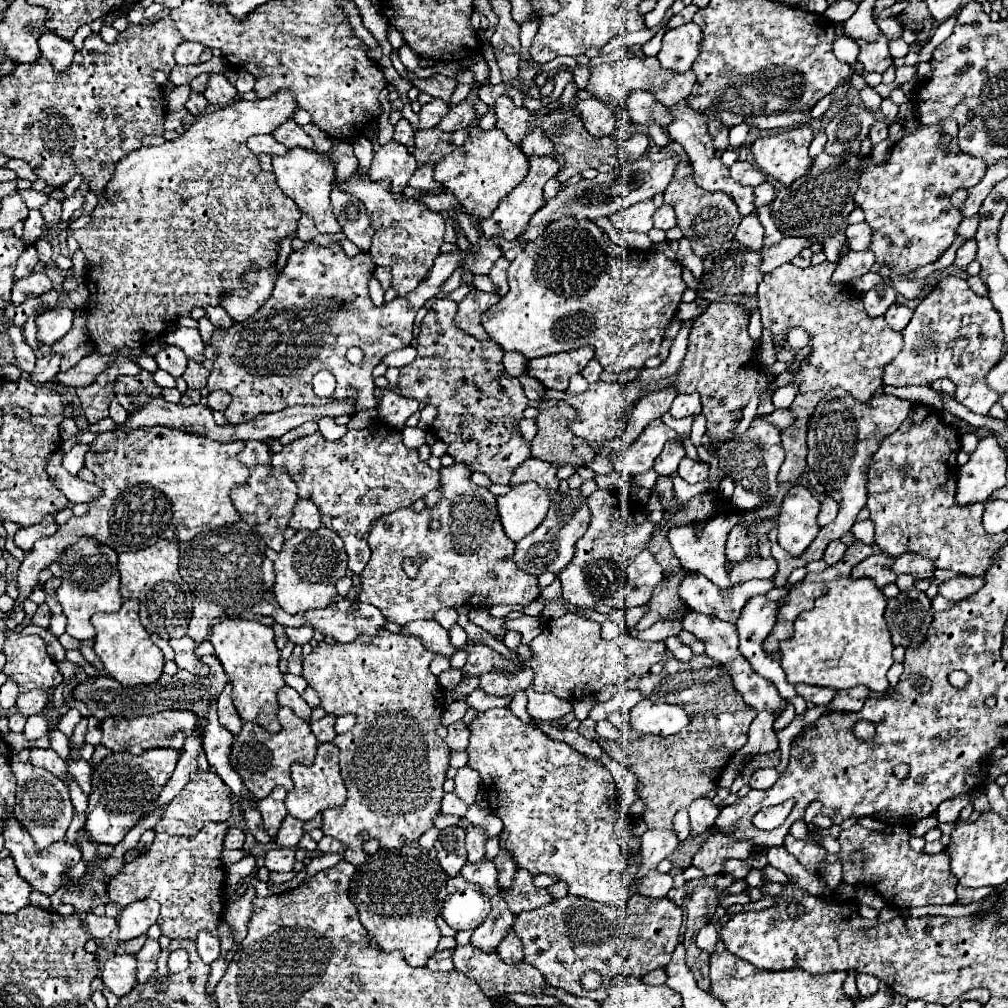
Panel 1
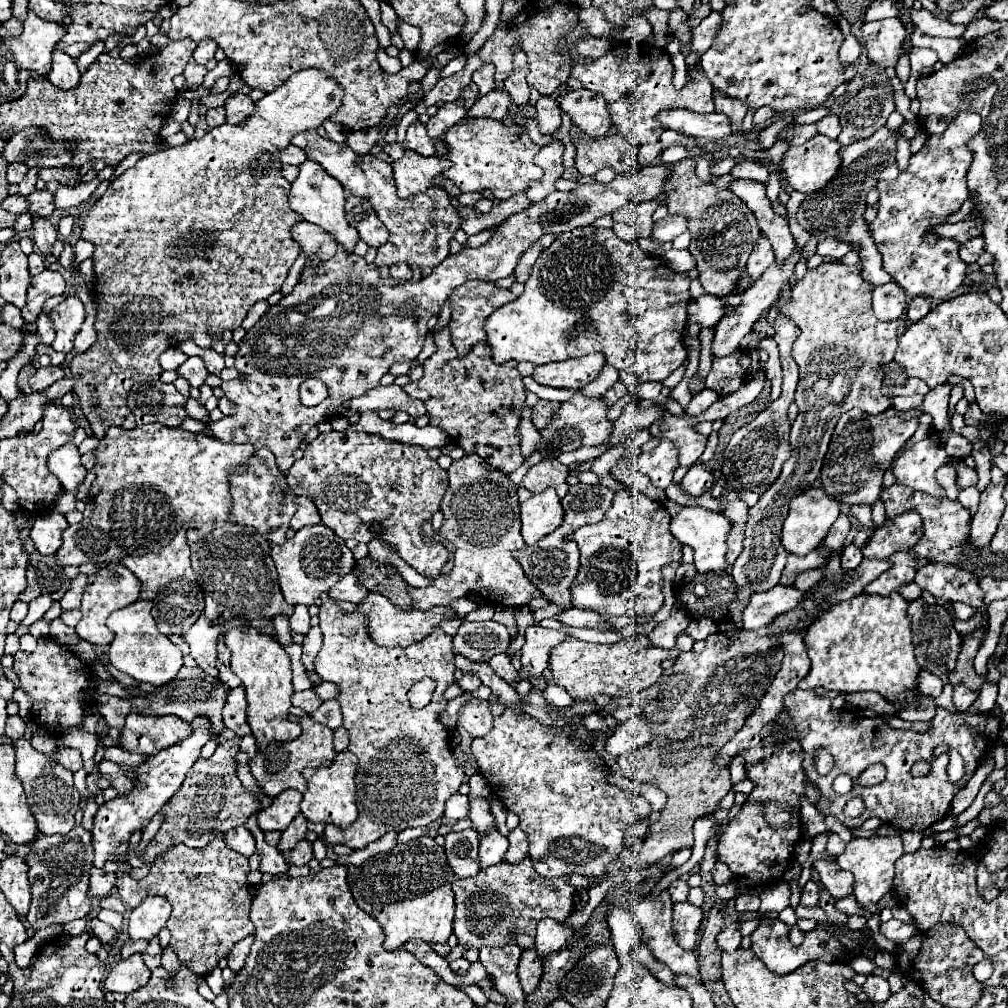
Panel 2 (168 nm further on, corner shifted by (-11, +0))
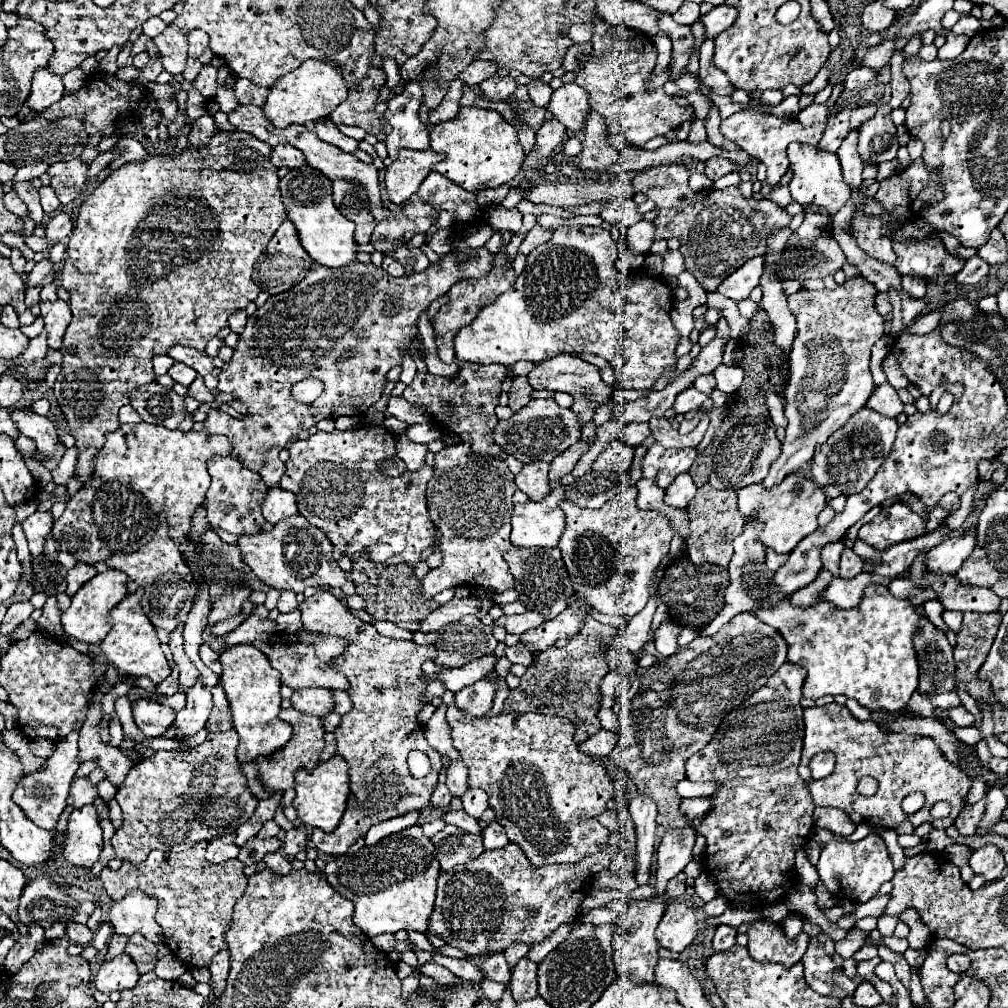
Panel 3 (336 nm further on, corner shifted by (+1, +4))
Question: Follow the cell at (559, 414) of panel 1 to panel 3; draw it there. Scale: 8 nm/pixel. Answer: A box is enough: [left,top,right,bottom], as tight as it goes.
[509,376,533,412]

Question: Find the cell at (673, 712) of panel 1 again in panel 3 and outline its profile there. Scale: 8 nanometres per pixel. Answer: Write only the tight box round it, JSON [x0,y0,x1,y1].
[579,730,617,758]

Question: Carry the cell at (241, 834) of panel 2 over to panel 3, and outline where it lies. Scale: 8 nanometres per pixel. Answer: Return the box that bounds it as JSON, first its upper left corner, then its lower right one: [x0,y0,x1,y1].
[207,834,239,864]

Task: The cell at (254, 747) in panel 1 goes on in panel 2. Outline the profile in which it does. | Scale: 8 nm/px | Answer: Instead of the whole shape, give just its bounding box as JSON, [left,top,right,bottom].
[249,716,335,798]

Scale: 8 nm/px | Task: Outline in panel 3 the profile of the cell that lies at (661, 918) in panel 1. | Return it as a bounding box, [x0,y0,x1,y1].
[657,902,699,952]

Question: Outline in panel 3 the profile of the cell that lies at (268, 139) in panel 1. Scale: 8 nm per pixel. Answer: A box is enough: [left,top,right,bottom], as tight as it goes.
[271,144,305,168]

